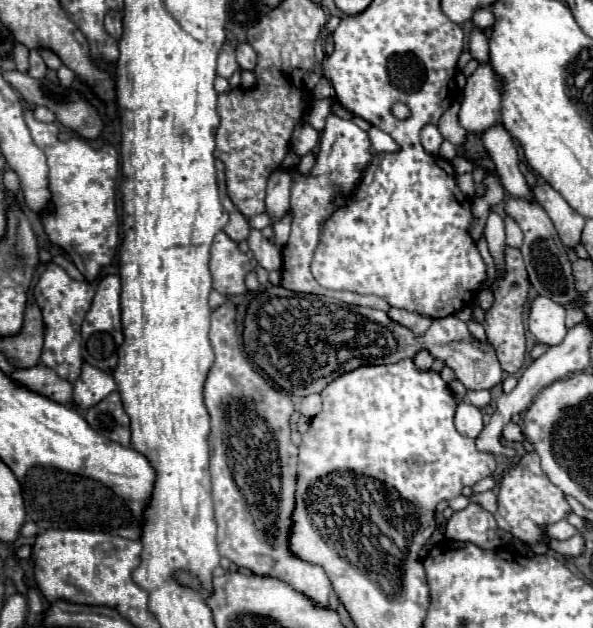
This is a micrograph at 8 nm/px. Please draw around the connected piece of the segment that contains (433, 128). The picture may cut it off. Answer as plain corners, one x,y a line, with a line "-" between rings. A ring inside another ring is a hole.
425,125
422,130
423,133
420,139
423,149
427,149
427,153
439,155
439,147
441,147
441,143
443,143
443,137
441,137
437,125

